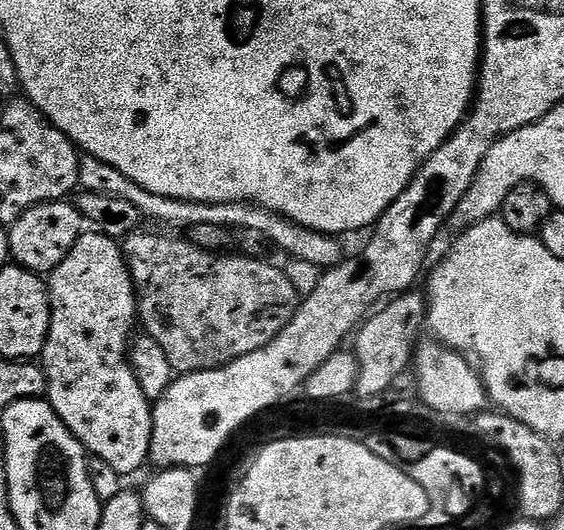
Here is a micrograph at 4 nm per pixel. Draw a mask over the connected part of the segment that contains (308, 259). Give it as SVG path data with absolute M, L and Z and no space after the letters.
M91 156L81 157L80 160L80 184L81 191L97 194L98 196L114 196L118 200L130 200L134 208L145 219L153 218L156 222L165 222L168 226L185 226L191 228L198 224L214 224L222 226L229 231L253 230L264 238L269 238L280 250L285 250L292 258L305 262L308 266L320 266L319 268L331 268L342 261L340 254L339 237L331 234L320 234L317 230L310 230L305 226L299 226L297 222L291 222L269 210L263 210L261 206L254 206L247 202L231 202L230 204L202 204L201 202L179 202L168 196L154 196L154 192L146 192L134 180L122 176L118 168L106 164L102 160Z

